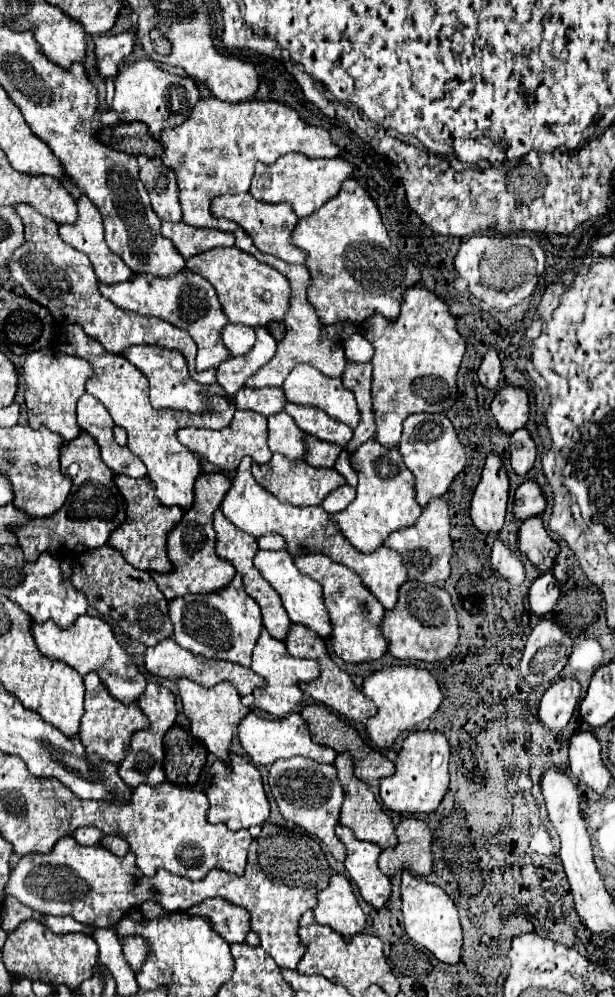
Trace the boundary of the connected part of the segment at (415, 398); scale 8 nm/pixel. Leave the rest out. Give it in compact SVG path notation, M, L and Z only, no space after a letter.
M407 288L401 302L401 314L395 322L387 320L381 314L373 314L367 318L359 332L373 344L375 356L371 360L373 364L373 384L371 384L371 396L373 396L373 414L377 432L375 438L383 446L397 446L401 438L401 424L403 420L413 412L447 412L455 398L457 398L457 368L463 358L465 342L457 332L455 318L451 316L449 308L431 292L425 288Z

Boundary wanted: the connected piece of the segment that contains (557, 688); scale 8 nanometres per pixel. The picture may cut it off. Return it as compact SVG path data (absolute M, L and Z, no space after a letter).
M563 678L553 682L539 702L537 720L551 732L563 730L575 712L579 696L581 688L575 678Z

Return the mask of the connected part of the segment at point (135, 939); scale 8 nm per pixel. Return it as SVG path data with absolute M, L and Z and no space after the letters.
M125 936L121 946L123 946L123 956L125 956L129 968L135 974L139 974L139 968L143 966L143 962L149 956L149 942L141 936Z

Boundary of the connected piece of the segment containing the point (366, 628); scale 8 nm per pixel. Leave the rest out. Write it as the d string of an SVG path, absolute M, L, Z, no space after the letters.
M307 554L297 556L295 566L317 580L323 588L323 600L325 608L331 618L331 646L339 658L345 662L363 662L363 660L377 660L387 652L387 640L381 632L381 620L385 614L385 608L379 604L377 598L365 588L361 578L349 570L347 566L341 566L333 562L329 556L323 554Z

